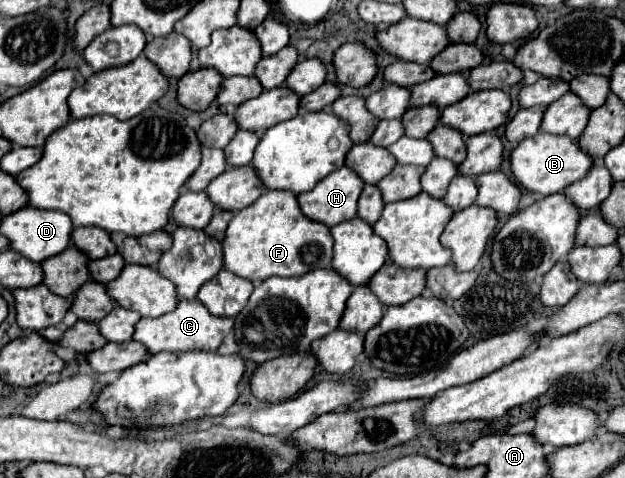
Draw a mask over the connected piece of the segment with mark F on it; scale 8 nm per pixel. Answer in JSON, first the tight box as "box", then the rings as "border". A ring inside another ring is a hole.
{"box":[221,191,333,285],"border":[[[265,191],[253,205],[233,215],[221,245],[223,267],[247,281],[253,281],[253,285],[259,285],[275,275],[301,277],[313,269],[329,269],[333,237],[327,225],[315,223],[299,211],[299,203],[293,193]]]}

